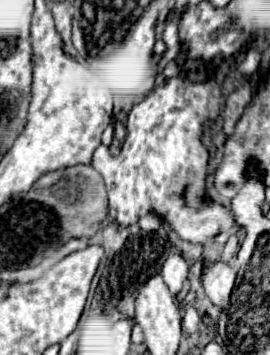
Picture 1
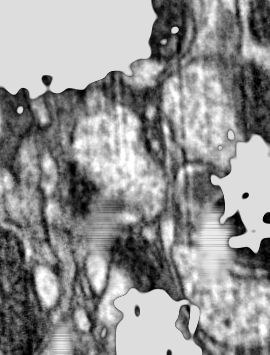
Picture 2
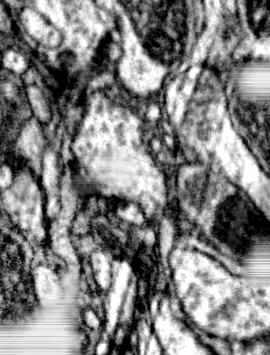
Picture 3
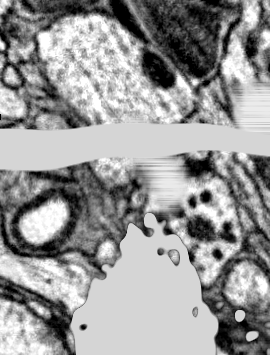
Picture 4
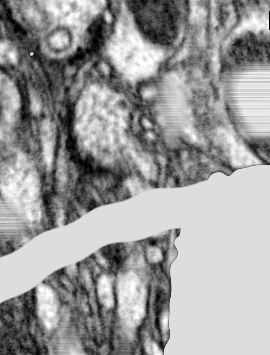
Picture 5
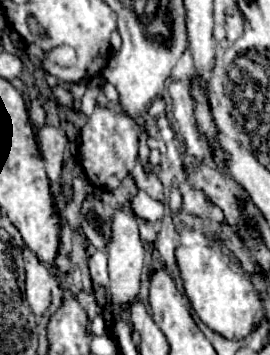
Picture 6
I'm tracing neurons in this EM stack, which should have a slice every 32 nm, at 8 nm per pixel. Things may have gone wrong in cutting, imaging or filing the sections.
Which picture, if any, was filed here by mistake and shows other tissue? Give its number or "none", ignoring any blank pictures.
4

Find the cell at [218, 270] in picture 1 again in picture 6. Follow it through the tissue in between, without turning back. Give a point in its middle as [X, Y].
[39, 284]

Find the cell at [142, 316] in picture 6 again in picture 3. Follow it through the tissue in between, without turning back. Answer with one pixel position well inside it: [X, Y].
[149, 351]

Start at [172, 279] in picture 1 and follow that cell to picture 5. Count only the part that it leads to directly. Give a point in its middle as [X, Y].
[105, 284]

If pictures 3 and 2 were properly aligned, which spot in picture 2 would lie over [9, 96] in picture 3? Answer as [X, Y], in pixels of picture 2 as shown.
[10, 101]

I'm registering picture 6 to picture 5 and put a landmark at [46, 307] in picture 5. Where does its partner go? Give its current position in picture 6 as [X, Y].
[39, 287]

